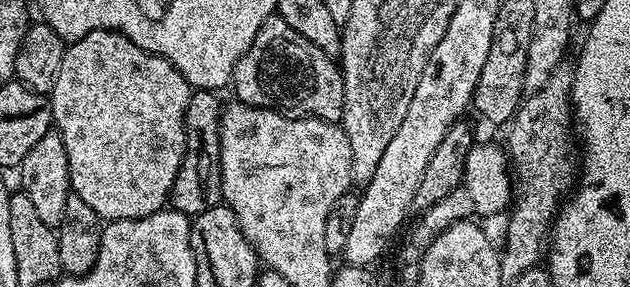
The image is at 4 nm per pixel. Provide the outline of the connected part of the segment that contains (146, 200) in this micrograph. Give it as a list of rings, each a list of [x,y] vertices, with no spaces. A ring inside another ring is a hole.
[[[93,31],[80,37],[75,43],[69,44],[64,53],[64,61],[60,61],[60,73],[54,82],[54,88],[48,96],[52,123],[64,141],[64,149],[68,149],[68,169],[70,170],[70,189],[73,194],[80,196],[91,209],[104,221],[112,219],[139,219],[163,210],[167,206],[170,190],[176,181],[176,173],[180,173],[180,165],[184,161],[188,128],[186,112],[191,110],[190,82],[175,69],[164,57],[150,55],[140,45],[136,45],[119,31]]]

